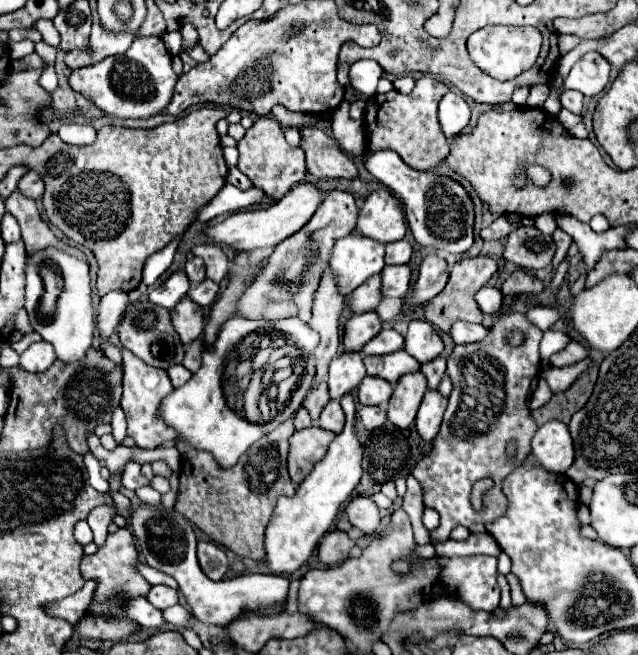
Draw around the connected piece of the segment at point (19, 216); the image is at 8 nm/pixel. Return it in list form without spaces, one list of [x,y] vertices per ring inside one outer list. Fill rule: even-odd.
[[[16,188],[8,200],[6,200],[6,210],[18,220],[20,228],[22,228],[22,240],[26,244],[28,254],[38,252],[40,248],[48,248],[48,244],[56,244],[60,248],[68,248],[68,252],[76,252],[76,256],[84,256],[80,250],[66,246],[64,242],[60,242],[48,228],[48,224],[42,220],[36,202],[24,194],[20,194],[20,190]]]

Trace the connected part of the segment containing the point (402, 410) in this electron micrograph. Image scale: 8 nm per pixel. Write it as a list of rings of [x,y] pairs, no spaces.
[[[416,372],[412,376],[402,376],[400,382],[394,386],[388,404],[388,420],[402,430],[412,426],[424,392],[426,392],[426,380],[422,372]]]

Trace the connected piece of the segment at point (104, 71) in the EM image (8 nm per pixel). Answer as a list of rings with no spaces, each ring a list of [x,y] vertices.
[[[140,36],[124,54],[110,56],[88,68],[72,70],[68,76],[74,92],[80,92],[84,98],[100,106],[108,116],[118,118],[148,118],[160,114],[168,106],[176,80],[178,74],[172,70],[172,56],[158,36]]]

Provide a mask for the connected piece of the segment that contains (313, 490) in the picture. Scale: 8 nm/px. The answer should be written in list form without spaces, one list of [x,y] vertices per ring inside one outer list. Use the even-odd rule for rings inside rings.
[[[346,394],[342,400],[342,410],[346,414],[344,430],[330,442],[326,456],[314,464],[312,472],[300,482],[296,494],[292,498],[280,498],[272,520],[266,528],[266,560],[264,564],[270,568],[272,574],[292,574],[296,572],[314,552],[318,540],[330,530],[340,504],[350,498],[354,488],[362,476],[362,446],[356,438],[354,420],[356,420],[356,406],[354,398]]]

